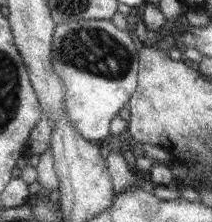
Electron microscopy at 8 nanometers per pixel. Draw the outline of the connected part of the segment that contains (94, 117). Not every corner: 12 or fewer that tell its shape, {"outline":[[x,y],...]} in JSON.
{"outline":[[111,20],[55,26],[62,115],[99,143],[137,90],[134,39]]}

